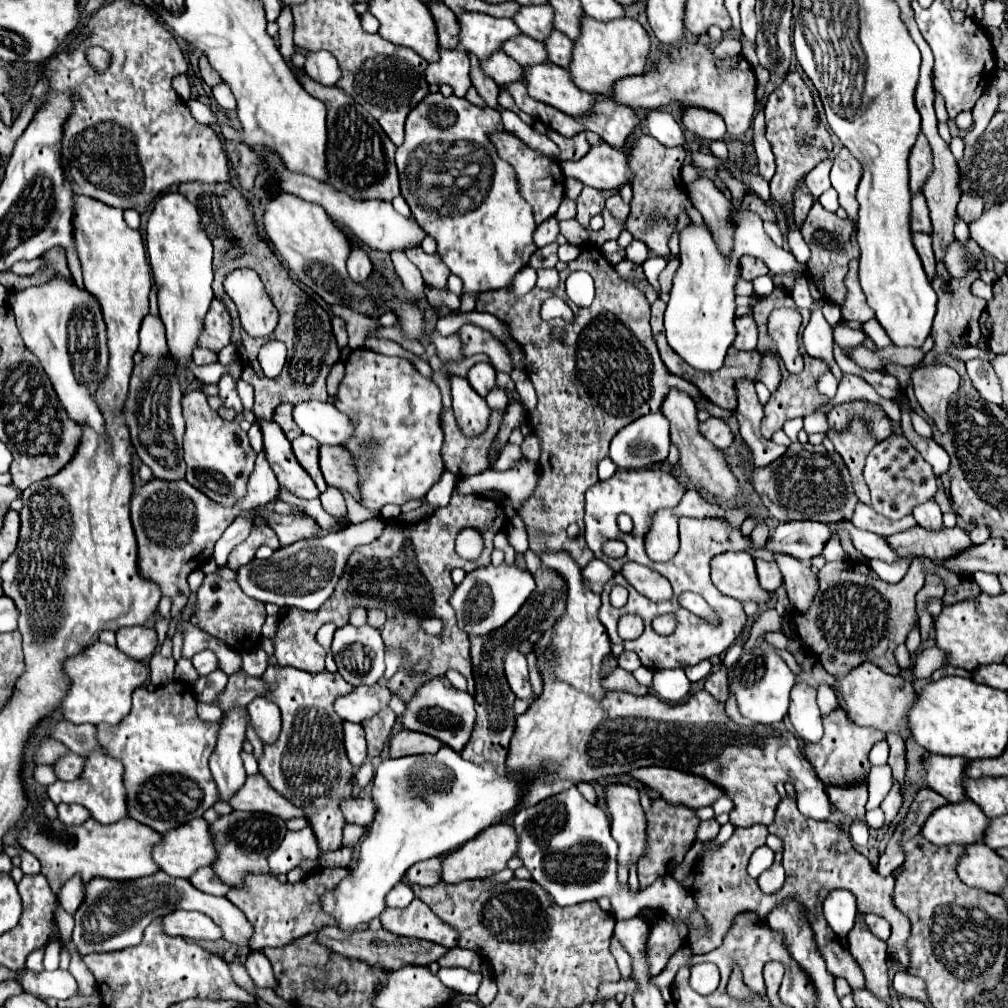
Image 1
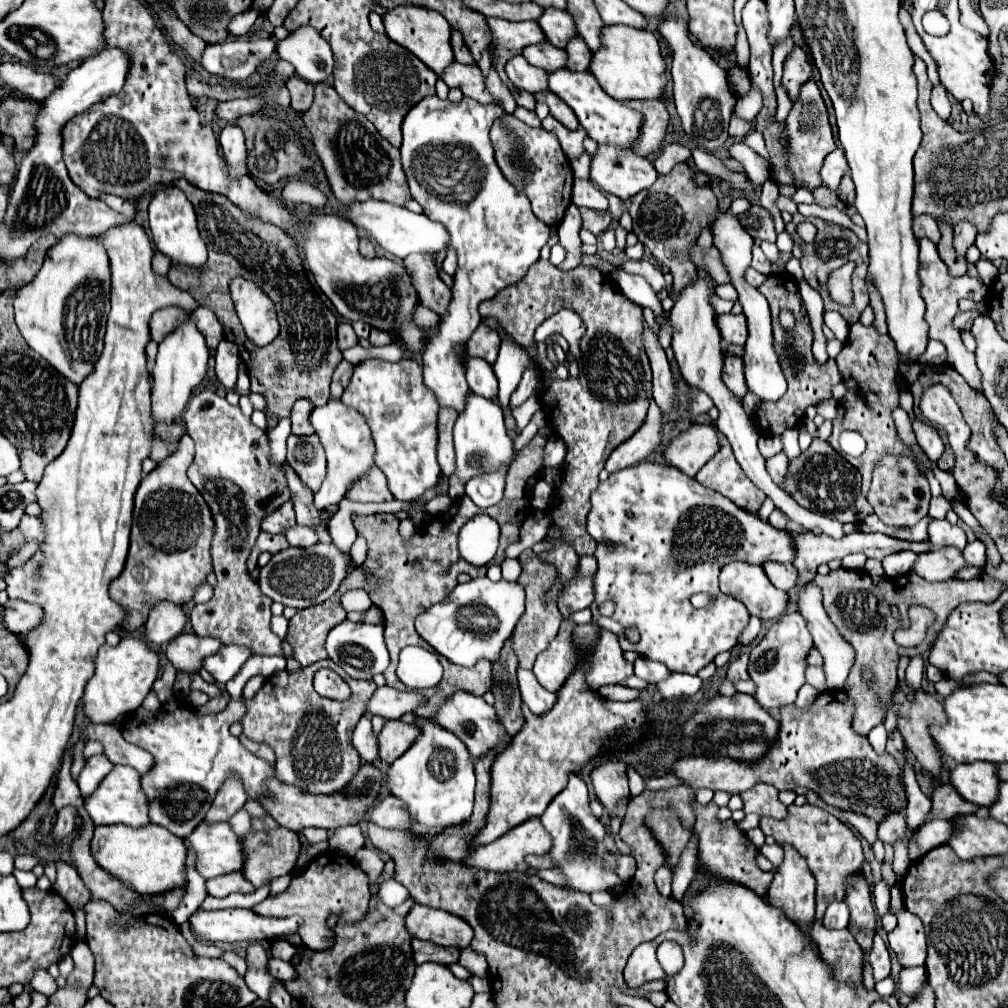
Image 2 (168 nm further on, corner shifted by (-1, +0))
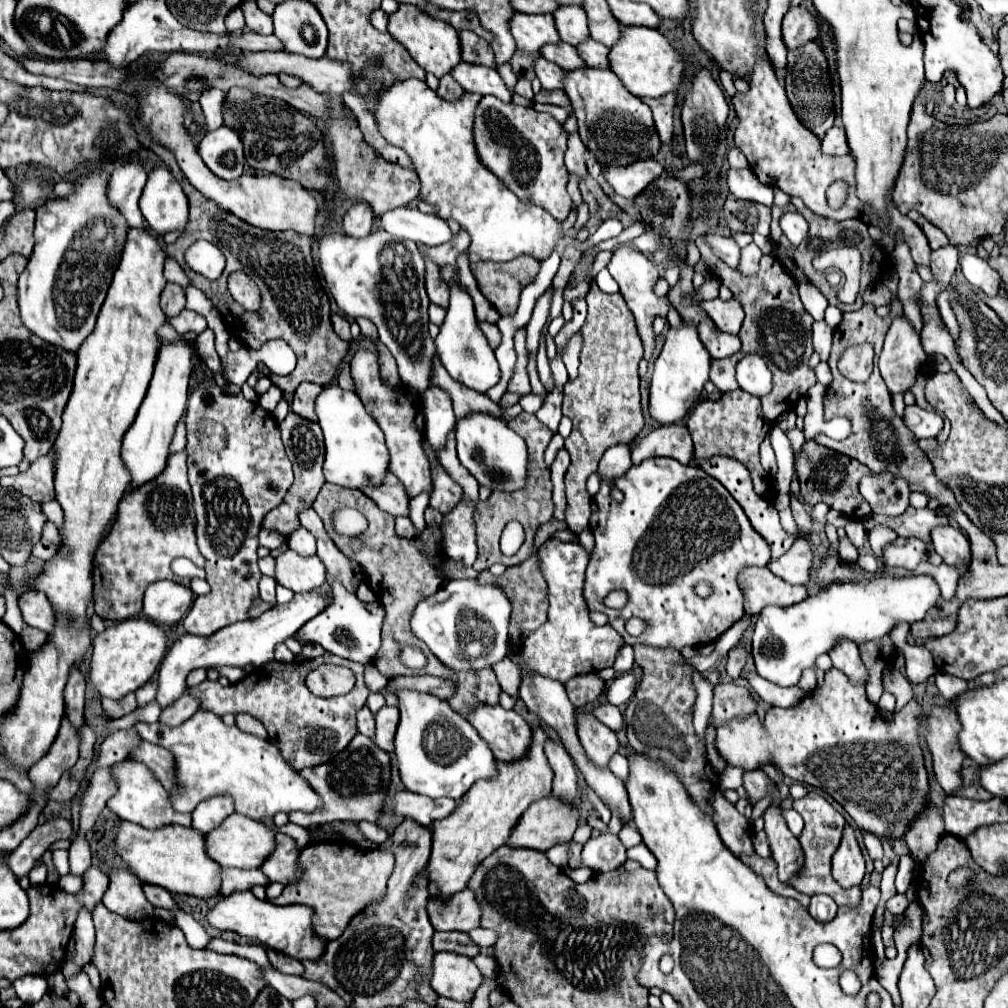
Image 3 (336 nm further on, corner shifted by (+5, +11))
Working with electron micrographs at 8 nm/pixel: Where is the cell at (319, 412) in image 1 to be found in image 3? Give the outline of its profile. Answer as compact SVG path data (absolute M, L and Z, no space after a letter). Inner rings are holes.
M329 385L317 397L315 413L325 435L325 479L349 489L381 485L389 473L389 451L385 447L383 431L365 411L361 399L353 391L343 391L339 385Z

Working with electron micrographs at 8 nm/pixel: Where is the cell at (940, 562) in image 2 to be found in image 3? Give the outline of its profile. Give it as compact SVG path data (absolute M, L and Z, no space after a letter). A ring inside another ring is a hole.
M901 539L893 541L893 545L885 547L885 555L881 557L881 563L887 567L903 567L903 569L915 569L923 559L927 559L927 553L933 549L931 543L919 541L919 539Z

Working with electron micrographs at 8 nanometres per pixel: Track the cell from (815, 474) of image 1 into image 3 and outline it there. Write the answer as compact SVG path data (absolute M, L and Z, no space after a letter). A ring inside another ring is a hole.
M807 441L795 461L795 471L801 481L801 497L811 507L817 505L819 501L823 501L831 509L837 509L845 517L855 519L855 521L859 521L861 517L867 517L871 513L869 503L859 493L859 479L863 475L873 475L873 473L869 469L865 469L865 465L861 465L859 461L855 461L847 455L835 453L827 447L821 447L815 441Z

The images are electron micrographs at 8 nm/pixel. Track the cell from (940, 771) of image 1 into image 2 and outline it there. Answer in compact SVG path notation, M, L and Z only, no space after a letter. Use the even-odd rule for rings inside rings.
M971 762L953 766L949 772L949 784L961 794L963 800L977 806L989 806L995 802L999 778L995 774L995 764Z

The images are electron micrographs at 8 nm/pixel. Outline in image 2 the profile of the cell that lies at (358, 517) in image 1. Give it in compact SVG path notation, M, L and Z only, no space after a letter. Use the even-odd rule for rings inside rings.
M357 536L355 544L351 546L351 556L353 556L353 562L355 562L355 566L363 564L363 560L365 560L365 554L367 554L365 540L363 540L363 536Z

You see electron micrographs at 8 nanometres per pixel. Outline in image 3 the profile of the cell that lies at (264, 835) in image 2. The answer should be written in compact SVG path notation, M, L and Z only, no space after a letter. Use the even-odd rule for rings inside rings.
M279 833L277 835L277 849L269 855L269 859L261 865L261 871L271 879L283 885L289 885L301 877L299 867L299 849L293 837Z

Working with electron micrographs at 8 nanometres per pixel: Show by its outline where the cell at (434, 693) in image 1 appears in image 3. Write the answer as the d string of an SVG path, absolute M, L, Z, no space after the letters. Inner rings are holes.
M479 705L469 721L491 745L497 761L513 763L527 755L531 727L517 711L507 711L501 705Z

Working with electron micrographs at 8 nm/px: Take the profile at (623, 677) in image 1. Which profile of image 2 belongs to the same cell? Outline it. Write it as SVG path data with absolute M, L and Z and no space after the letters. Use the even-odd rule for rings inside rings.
M615 684L615 686L603 686L599 688L599 694L607 700L637 700L639 698L639 690L633 690L633 688L627 688L627 686L621 686L621 684Z

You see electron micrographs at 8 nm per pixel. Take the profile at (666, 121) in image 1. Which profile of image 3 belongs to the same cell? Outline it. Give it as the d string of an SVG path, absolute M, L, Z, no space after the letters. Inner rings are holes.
M729 169L729 173L727 173L727 187L739 199L763 203L767 207L773 205L773 189L767 187L767 185L763 185L751 169L741 169L741 171Z

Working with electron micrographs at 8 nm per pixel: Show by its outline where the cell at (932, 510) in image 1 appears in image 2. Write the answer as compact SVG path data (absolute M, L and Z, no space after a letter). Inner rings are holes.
M931 520L929 524L929 540L935 548L943 548L943 546L955 546L955 548L965 548L967 540L965 540L965 532L955 526L949 524L947 520Z

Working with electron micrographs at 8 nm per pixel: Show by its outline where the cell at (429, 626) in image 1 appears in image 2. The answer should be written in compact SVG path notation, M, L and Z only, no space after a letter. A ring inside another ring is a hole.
M487 576L457 584L447 600L417 616L415 628L439 654L459 666L475 666L479 658L495 662L505 640L511 636L525 610L525 592L519 582L491 582Z

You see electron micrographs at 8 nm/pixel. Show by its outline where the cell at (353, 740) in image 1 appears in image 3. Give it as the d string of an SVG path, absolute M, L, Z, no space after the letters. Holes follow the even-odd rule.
M367 705L363 709L359 709L359 713L357 713L357 729L361 735L375 737L375 717Z

